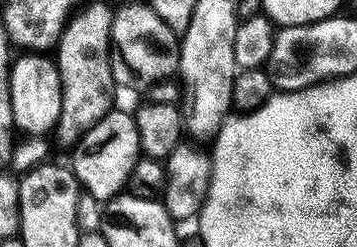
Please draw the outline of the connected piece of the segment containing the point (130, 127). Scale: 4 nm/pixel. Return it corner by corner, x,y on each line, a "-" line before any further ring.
113,109
96,125
82,135
72,150
72,170
78,178
79,188
85,194
103,201
115,199
126,191
128,177
132,177
132,165
140,157
140,137
136,133
136,121
128,110

